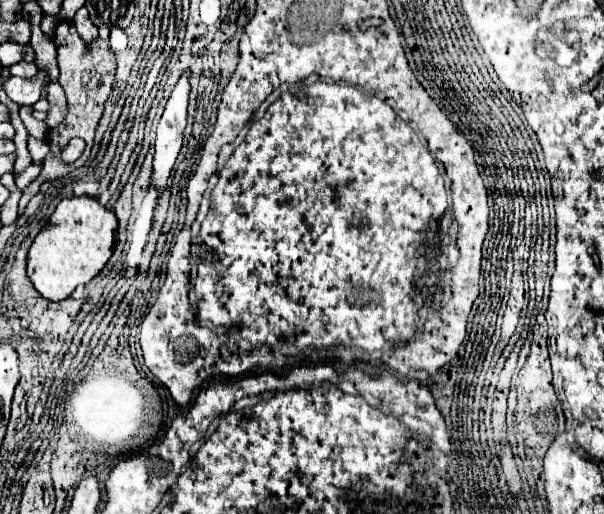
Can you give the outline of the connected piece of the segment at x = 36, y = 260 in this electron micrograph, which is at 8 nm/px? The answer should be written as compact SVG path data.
M68 197L62 199L46 223L46 227L36 235L28 259L26 275L34 289L48 301L64 301L78 285L86 285L94 279L102 267L108 263L114 251L116 217L112 211L104 209L92 197Z

